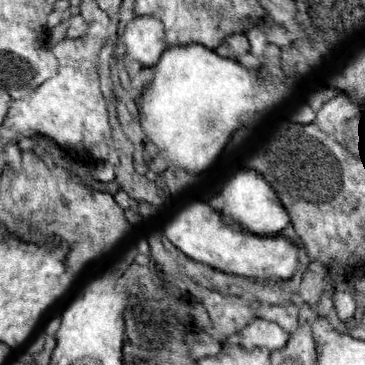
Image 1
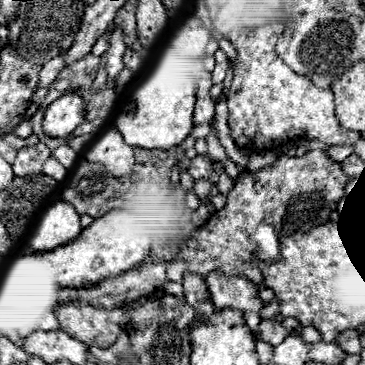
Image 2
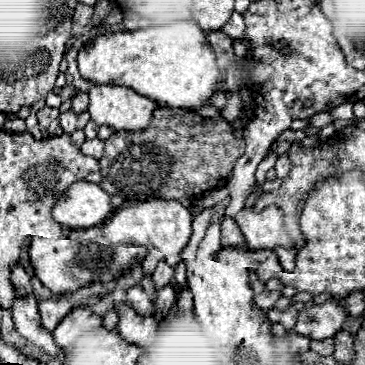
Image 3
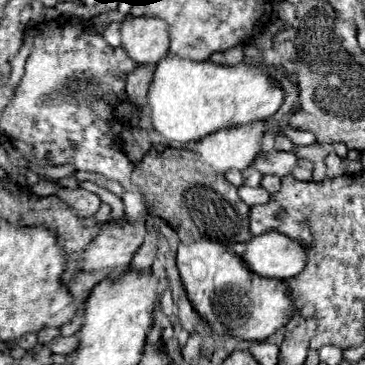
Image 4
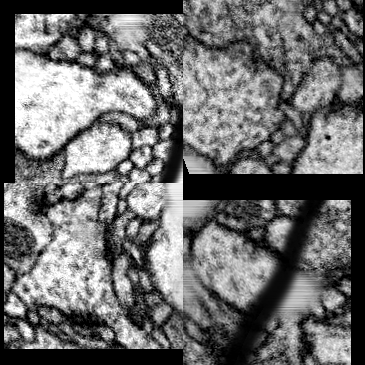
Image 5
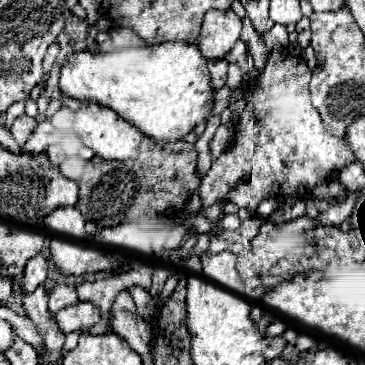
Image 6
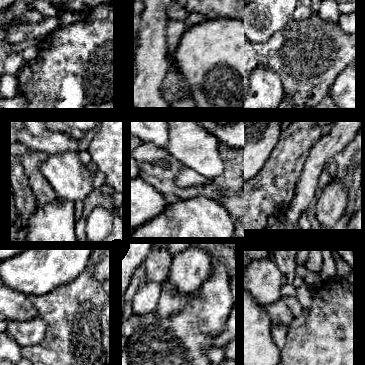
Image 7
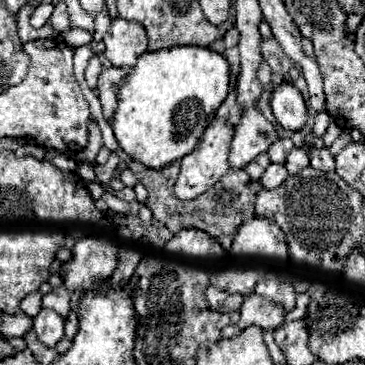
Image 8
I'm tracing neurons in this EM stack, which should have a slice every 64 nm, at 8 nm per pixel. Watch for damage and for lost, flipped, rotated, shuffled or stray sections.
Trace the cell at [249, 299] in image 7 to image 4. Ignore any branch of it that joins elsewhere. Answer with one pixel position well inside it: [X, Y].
[183, 103]

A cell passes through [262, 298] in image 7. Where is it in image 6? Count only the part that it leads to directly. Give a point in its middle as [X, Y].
[221, 31]

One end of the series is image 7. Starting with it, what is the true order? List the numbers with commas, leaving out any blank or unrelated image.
7, 8, 2, 1, 5, 6, 3, 4

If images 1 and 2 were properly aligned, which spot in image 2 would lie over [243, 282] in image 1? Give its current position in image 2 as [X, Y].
[69, 294]

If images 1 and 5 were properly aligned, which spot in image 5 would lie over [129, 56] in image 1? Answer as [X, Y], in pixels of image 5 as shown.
[128, 216]

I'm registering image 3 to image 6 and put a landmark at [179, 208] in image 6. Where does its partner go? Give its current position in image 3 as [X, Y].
[218, 182]

